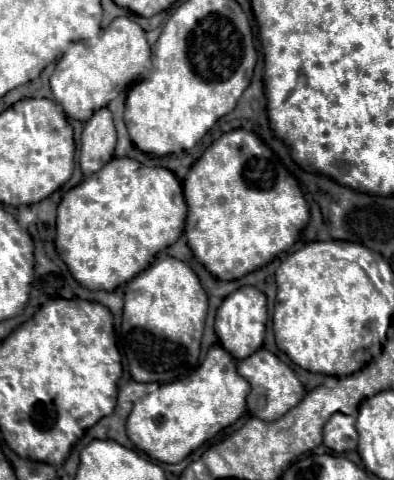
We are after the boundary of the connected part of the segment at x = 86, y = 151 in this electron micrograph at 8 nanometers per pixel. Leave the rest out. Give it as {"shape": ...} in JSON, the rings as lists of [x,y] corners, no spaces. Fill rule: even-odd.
{"shape":[[[107,107],[95,111],[95,115],[85,123],[81,135],[81,171],[85,177],[101,171],[111,159],[117,143],[117,131],[113,115]]]}

